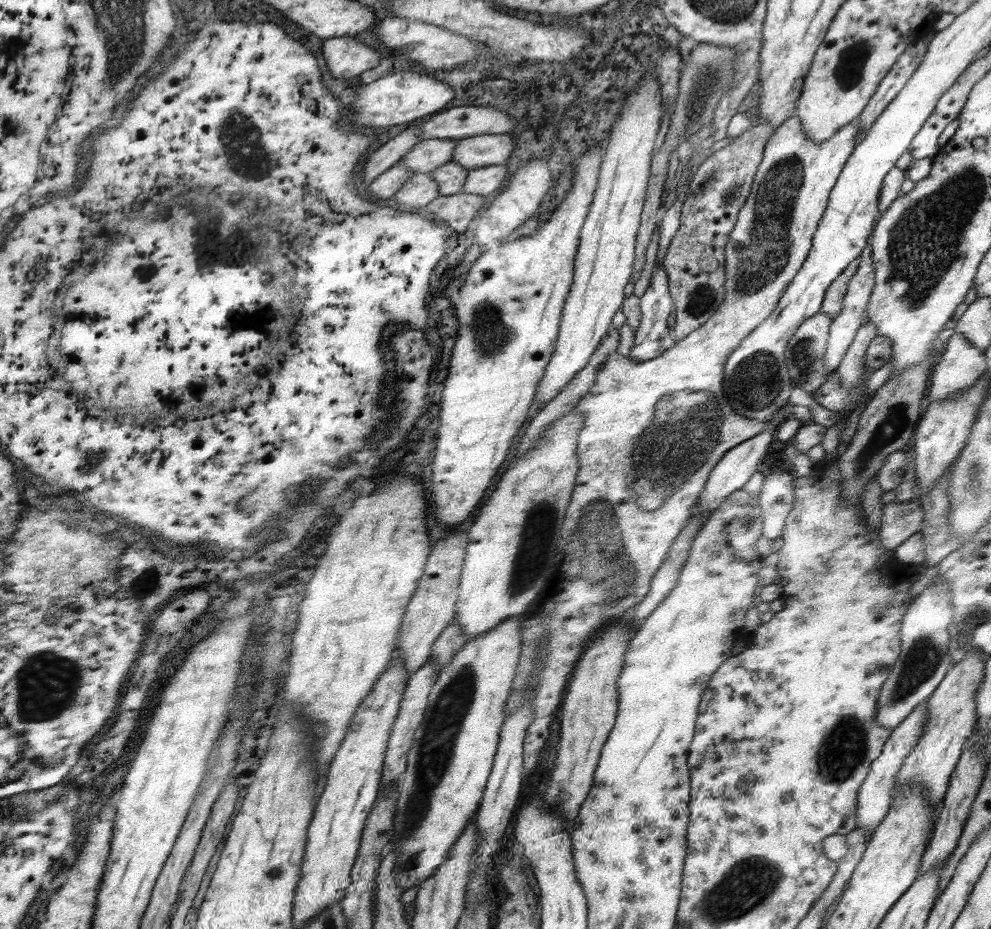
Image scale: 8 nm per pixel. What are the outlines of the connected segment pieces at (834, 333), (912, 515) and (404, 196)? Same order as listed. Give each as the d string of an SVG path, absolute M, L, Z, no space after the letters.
M870 241L866 246L864 252L859 256L860 266L858 272L850 279L846 294L842 301L842 310L837 317L834 317L832 330L829 332L829 344L825 352L823 363L829 365L832 371L838 368L842 362L844 355L848 352L849 347L852 345L858 329L869 321L867 317L867 304L871 297L875 285L874 266L872 266L872 249L870 248Z
M910 500L888 503L883 506L881 528L878 530L886 550L894 551L907 538L922 528L923 507Z
M431 172L414 173L402 185L402 188L393 196L394 200L408 210L419 208L420 210L436 200L439 195L436 181L431 178Z

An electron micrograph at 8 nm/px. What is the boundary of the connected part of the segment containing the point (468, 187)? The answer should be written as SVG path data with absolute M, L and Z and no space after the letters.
M494 165L468 170L468 179L465 180L465 194L478 196L492 196L498 188L504 186L506 165Z

